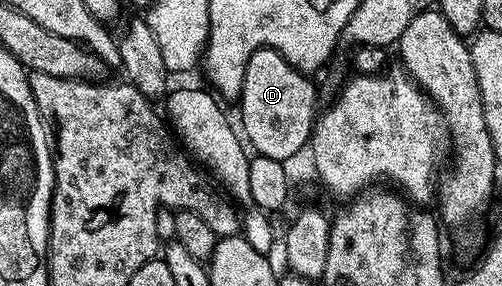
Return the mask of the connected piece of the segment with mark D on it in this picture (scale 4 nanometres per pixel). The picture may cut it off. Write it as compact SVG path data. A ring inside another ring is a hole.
M260 48L251 54L243 74L243 90L239 101L239 117L256 155L289 162L296 152L306 151L313 126L319 115L317 88L306 73L295 70L283 54L270 48Z

